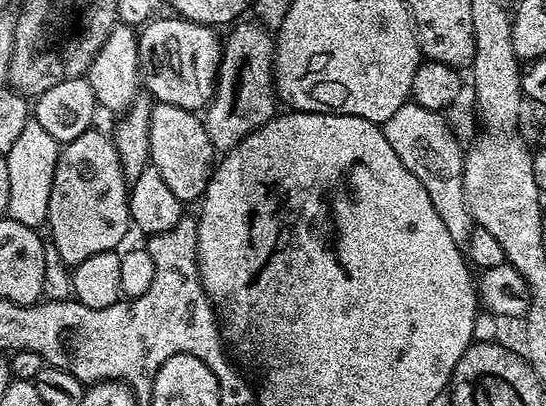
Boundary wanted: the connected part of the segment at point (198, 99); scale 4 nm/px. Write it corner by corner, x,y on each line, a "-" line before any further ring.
153,18
140,29
137,38
137,71
139,73
140,83
143,85
144,91
158,104
170,104
171,106
179,106
188,112
200,113
202,109
208,105
213,98
213,90
217,86
217,70
221,66
221,50
223,47
222,37
217,37
218,29
207,24
196,24
184,18
172,18
173,20
158,20

